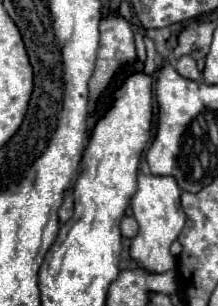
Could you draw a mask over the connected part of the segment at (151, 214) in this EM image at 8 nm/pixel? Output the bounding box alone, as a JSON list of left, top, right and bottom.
[129,172,185,274]

